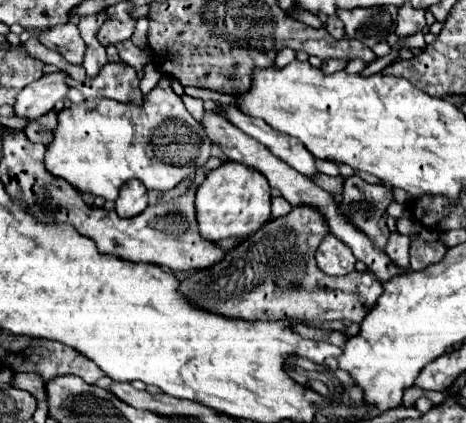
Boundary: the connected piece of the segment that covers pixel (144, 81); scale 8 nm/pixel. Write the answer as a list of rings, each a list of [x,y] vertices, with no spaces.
[[[145,66],[144,76],[140,80],[139,88],[143,94],[148,94],[157,84],[162,76],[161,70],[155,66]]]

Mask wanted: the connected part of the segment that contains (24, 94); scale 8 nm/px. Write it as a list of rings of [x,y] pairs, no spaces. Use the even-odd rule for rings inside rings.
[[[53,72],[53,74],[45,74],[43,78],[31,82],[29,86],[25,86],[17,94],[17,100],[13,104],[15,116],[25,118],[27,122],[33,122],[39,116],[47,114],[49,110],[57,108],[69,92],[65,78],[67,78],[65,72]]]

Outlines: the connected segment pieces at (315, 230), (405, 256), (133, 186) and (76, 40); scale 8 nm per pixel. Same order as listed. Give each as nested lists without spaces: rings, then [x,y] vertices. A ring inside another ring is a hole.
[[[297,206],[293,212],[285,218],[271,220],[263,228],[259,228],[255,234],[249,234],[237,248],[229,250],[225,260],[201,270],[193,272],[187,280],[181,282],[181,292],[189,296],[189,300],[203,310],[209,310],[213,314],[221,314],[227,318],[241,318],[241,320],[349,320],[349,322],[363,322],[365,316],[375,308],[379,296],[383,294],[383,286],[365,272],[351,272],[339,278],[327,276],[319,270],[315,262],[315,250],[319,242],[327,236],[325,220],[321,220],[321,214],[315,214],[307,206]]]
[[[391,232],[389,240],[387,240],[387,246],[385,246],[385,252],[399,266],[409,266],[409,246],[411,246],[409,236],[403,236],[399,232]]]
[[[137,180],[125,182],[125,186],[121,186],[119,196],[115,200],[115,212],[121,218],[133,218],[141,214],[145,206],[147,206],[147,188]]]
[[[73,22],[53,26],[51,30],[43,30],[39,36],[39,42],[55,52],[59,52],[67,62],[81,64],[85,54],[85,42],[79,36],[79,30]]]

